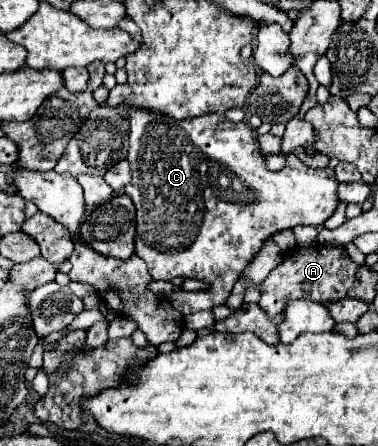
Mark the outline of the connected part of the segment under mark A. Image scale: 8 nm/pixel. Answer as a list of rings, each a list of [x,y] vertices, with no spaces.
[[[315,245],[315,247],[299,247],[293,249],[281,265],[277,265],[269,277],[263,281],[263,293],[261,293],[261,309],[275,317],[283,311],[283,307],[293,299],[309,299],[315,303],[323,301],[339,301],[345,297],[345,293],[355,283],[355,273],[359,265],[347,255],[343,247],[327,247],[327,245]]]

